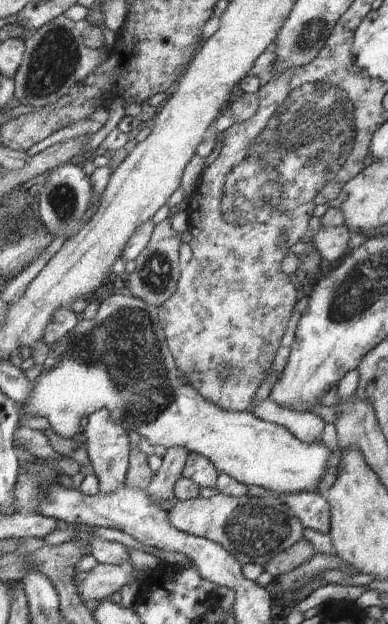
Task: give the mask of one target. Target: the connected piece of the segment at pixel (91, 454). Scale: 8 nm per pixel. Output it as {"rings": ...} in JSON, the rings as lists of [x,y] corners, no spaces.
{"rings":[[[102,409],[88,415],[88,422],[83,429],[83,440],[87,445],[87,457],[90,459],[91,467],[97,476],[99,491],[105,495],[115,493],[115,490],[123,485],[131,450],[128,431],[118,423],[112,422],[109,419],[109,412],[107,409]]]}

